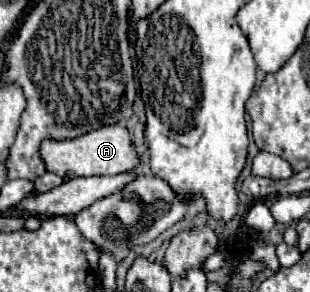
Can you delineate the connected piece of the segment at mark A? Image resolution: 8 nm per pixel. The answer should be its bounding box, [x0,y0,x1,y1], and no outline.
[42,124,140,178]

